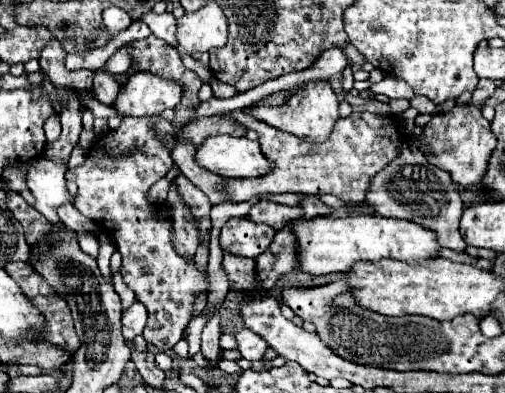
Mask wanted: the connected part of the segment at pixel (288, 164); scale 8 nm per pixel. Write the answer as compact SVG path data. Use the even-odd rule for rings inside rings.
M241 109L223 115L259 133L257 141L261 145L261 151L275 163L275 169L263 177L227 181L227 191L237 203L249 201L251 197L257 197L261 193L329 193L343 201L361 203L367 197L371 179L379 171L383 171L383 167L391 163L391 159L399 157L399 147L403 145L403 133L395 125L393 117L375 115L369 111L353 111L349 117L339 117L325 143L307 143L291 133L257 121Z

